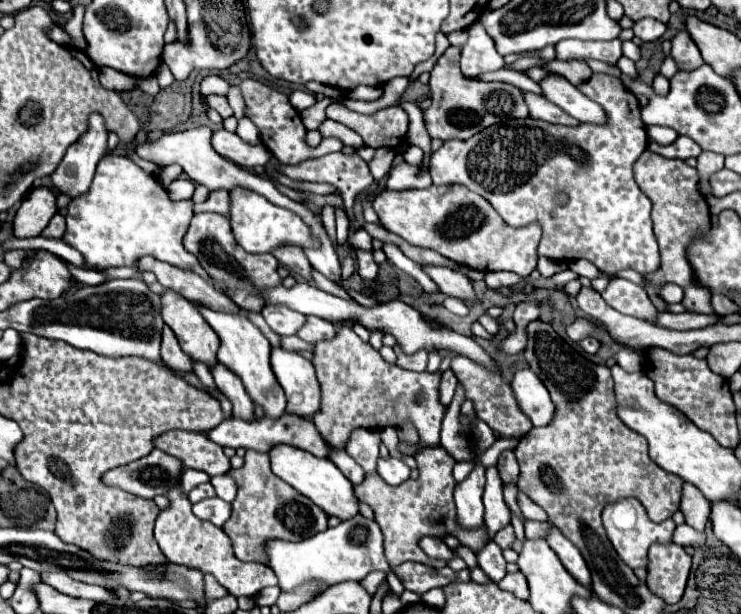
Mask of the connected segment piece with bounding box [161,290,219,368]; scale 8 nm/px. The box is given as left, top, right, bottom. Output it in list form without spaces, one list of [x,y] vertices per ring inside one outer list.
[[[169,290],[161,296],[163,302],[163,320],[175,332],[181,350],[195,362],[203,362],[205,366],[217,364],[219,336],[205,322],[199,308],[181,298],[177,292]]]

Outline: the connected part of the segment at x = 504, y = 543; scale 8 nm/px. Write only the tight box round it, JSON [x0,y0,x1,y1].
[493,524,515,548]

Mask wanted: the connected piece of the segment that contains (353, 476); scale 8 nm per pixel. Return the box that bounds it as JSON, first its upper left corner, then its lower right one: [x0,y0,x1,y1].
[329,448,365,484]

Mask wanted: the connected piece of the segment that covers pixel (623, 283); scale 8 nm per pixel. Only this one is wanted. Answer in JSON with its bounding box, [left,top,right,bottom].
[601,278,657,320]

